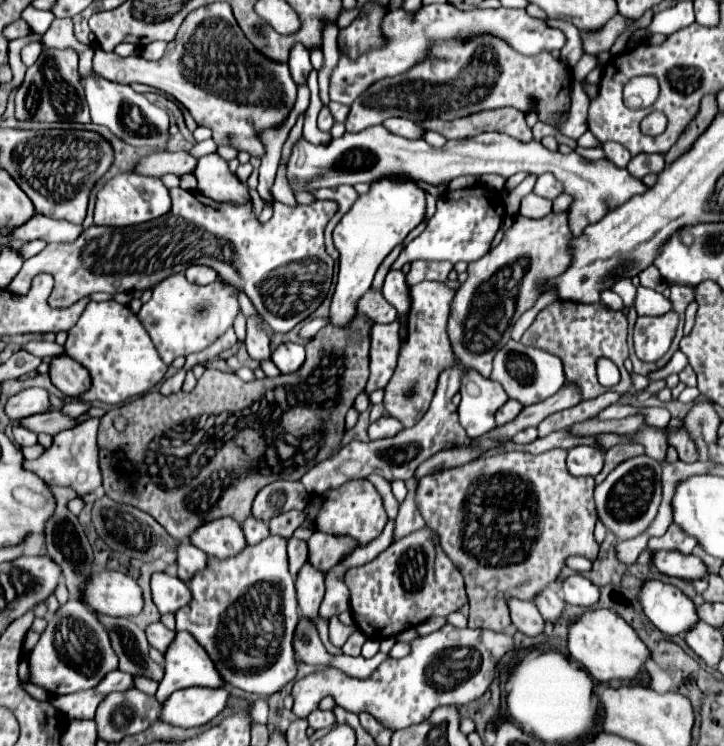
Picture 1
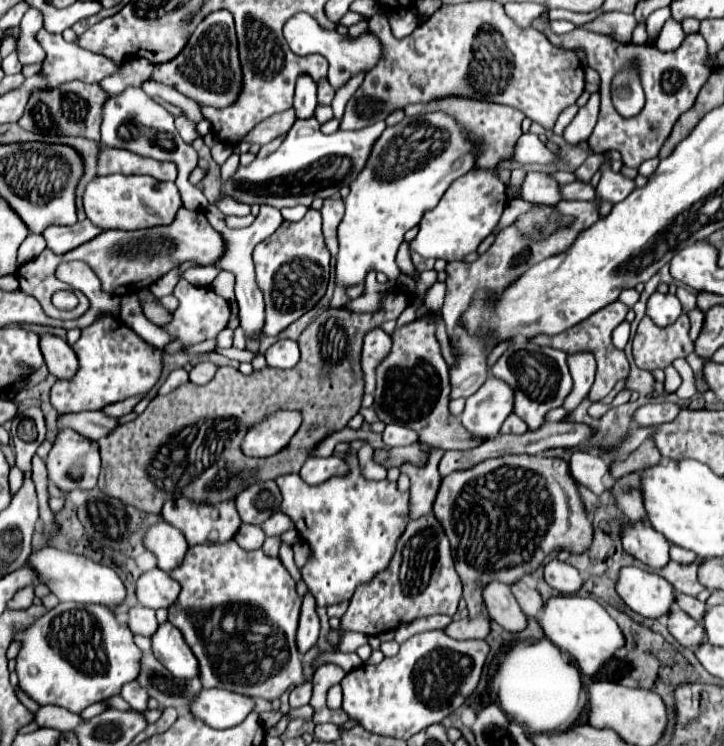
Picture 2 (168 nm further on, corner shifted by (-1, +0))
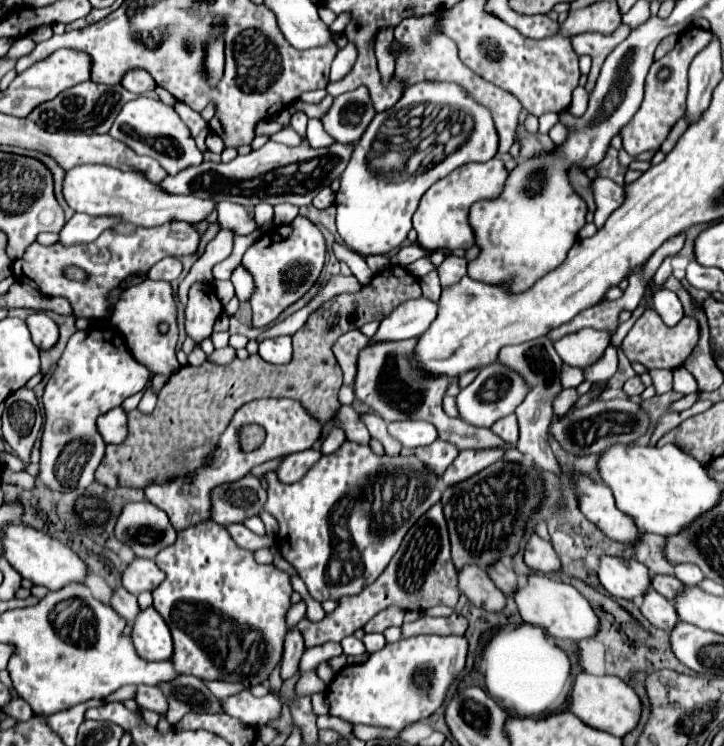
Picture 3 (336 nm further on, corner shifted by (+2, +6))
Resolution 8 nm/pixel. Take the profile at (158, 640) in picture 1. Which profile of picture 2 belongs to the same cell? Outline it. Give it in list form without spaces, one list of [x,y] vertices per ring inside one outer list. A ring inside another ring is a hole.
[[[135,606],[129,610],[129,630],[133,634],[151,638],[157,632],[157,628],[159,628],[159,624],[155,618],[155,610],[143,608],[143,606]]]

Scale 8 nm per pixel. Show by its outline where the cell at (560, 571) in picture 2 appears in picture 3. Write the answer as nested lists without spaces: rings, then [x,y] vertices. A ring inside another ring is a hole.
[[[532,534],[524,546],[524,562],[542,574],[552,574],[560,570],[560,560],[552,548],[552,544],[538,534]]]

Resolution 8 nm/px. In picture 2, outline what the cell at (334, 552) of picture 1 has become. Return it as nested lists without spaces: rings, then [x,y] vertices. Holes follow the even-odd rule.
[[[297,542],[293,546],[293,552],[295,552],[295,564],[297,564],[297,568],[303,568],[309,562],[309,558],[311,558],[311,546],[307,542]]]

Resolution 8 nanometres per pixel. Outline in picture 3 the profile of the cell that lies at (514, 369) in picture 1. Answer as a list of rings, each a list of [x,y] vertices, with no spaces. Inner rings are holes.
[[[540,338],[540,340],[532,340],[528,344],[516,344],[516,346],[506,346],[500,350],[500,358],[502,364],[508,364],[512,370],[520,372],[526,380],[528,386],[532,388],[528,392],[528,396],[524,398],[524,402],[516,408],[516,418],[518,418],[518,426],[520,426],[520,440],[516,444],[516,448],[528,456],[538,468],[560,474],[560,466],[550,450],[550,442],[548,442],[548,426],[554,420],[554,412],[552,412],[552,398],[562,390],[560,388],[560,368],[562,368],[562,358],[556,354],[552,340],[550,338]]]

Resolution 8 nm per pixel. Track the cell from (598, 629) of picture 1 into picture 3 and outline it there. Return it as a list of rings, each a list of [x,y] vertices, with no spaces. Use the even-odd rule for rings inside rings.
[[[530,574],[526,586],[518,586],[514,592],[514,602],[518,606],[518,612],[526,624],[534,624],[544,628],[550,636],[556,638],[568,638],[568,640],[582,640],[592,638],[596,634],[596,614],[592,612],[592,606],[584,596],[566,582],[554,582],[552,578],[544,574]]]

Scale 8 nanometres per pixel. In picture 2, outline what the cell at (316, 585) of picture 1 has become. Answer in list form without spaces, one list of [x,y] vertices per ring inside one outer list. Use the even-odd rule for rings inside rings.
[[[311,592],[303,596],[303,606],[301,606],[301,618],[299,618],[299,630],[297,630],[297,648],[301,654],[305,654],[319,638],[321,622],[317,616],[317,604]]]

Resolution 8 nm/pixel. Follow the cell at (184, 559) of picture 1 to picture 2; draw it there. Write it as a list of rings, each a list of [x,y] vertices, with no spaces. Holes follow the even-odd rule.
[[[159,522],[147,530],[145,546],[157,556],[157,566],[165,572],[171,572],[177,566],[181,566],[189,550],[189,544],[183,538],[183,534],[167,522]]]

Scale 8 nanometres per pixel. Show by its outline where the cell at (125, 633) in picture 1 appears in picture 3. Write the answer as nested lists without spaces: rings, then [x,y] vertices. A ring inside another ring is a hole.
[[[178,674],[178,678],[172,680],[172,684],[162,684],[160,688],[170,704],[166,714],[170,726],[178,724],[182,716],[188,712],[202,712],[202,714],[222,712],[222,700],[216,698],[204,686],[204,682],[194,676]]]

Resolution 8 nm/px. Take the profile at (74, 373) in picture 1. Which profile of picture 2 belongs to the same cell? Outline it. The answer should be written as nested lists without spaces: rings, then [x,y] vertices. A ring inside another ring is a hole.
[[[51,334],[41,336],[41,352],[45,358],[45,364],[49,368],[49,374],[53,374],[57,380],[69,380],[79,370],[79,360],[73,352],[73,348]]]

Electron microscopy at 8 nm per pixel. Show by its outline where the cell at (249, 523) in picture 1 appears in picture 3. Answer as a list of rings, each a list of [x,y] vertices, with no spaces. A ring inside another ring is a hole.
[[[230,524],[230,526],[226,526],[226,530],[228,530],[228,534],[232,536],[232,540],[234,540],[240,548],[250,550],[250,552],[256,552],[256,550],[260,550],[260,548],[270,548],[272,542],[274,542],[272,536],[268,536],[268,534],[258,536],[258,534],[254,534],[254,532],[250,532],[244,524]]]

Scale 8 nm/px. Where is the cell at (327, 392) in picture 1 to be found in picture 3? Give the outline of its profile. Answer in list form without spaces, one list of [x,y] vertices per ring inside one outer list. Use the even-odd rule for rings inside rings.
[[[388,266],[386,270],[374,274],[374,278],[364,284],[358,292],[354,294],[338,294],[334,298],[330,298],[328,302],[324,302],[318,310],[314,310],[308,318],[308,322],[292,336],[292,360],[284,366],[268,366],[264,360],[260,360],[258,354],[248,356],[246,360],[234,358],[230,364],[222,366],[222,364],[214,364],[214,362],[204,362],[200,366],[184,366],[178,372],[174,372],[170,376],[170,380],[164,384],[164,388],[158,392],[158,404],[152,410],[152,414],[142,414],[140,410],[132,410],[128,412],[128,438],[118,444],[106,446],[106,454],[96,470],[96,482],[108,486],[108,488],[118,488],[118,486],[130,486],[130,488],[146,488],[146,484],[154,484],[154,482],[168,482],[172,478],[184,478],[190,476],[192,472],[196,472],[196,468],[200,468],[202,464],[206,464],[208,456],[214,452],[220,432],[224,432],[224,428],[228,426],[228,420],[232,418],[232,412],[236,412],[236,408],[240,408],[242,404],[256,400],[256,398],[294,398],[300,400],[302,406],[318,420],[318,422],[328,422],[332,412],[336,412],[336,408],[340,406],[340,402],[336,400],[338,388],[342,386],[342,370],[336,362],[336,358],[332,356],[332,342],[342,336],[348,330],[354,328],[362,328],[366,322],[380,322],[384,320],[384,316],[388,316],[396,306],[400,306],[406,300],[412,298],[420,298],[422,290],[420,290],[420,282],[418,278],[414,278],[406,268],[400,266]]]

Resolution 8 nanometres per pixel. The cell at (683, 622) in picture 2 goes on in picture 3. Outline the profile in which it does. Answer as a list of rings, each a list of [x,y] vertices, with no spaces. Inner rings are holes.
[[[648,588],[644,592],[644,596],[640,598],[640,612],[642,616],[656,628],[662,628],[666,632],[670,632],[676,622],[678,622],[678,616],[676,616],[676,610],[672,608],[672,602],[666,600],[662,594],[658,594],[656,590]]]

